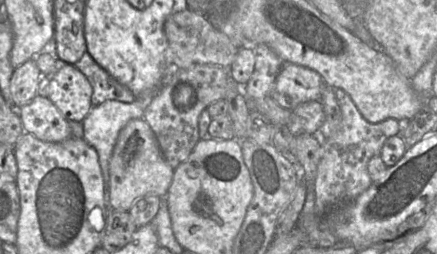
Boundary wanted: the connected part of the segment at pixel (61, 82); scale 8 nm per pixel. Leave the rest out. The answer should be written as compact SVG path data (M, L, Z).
M61 64L50 76L48 98L68 121L82 122L93 107L93 89L73 64Z

